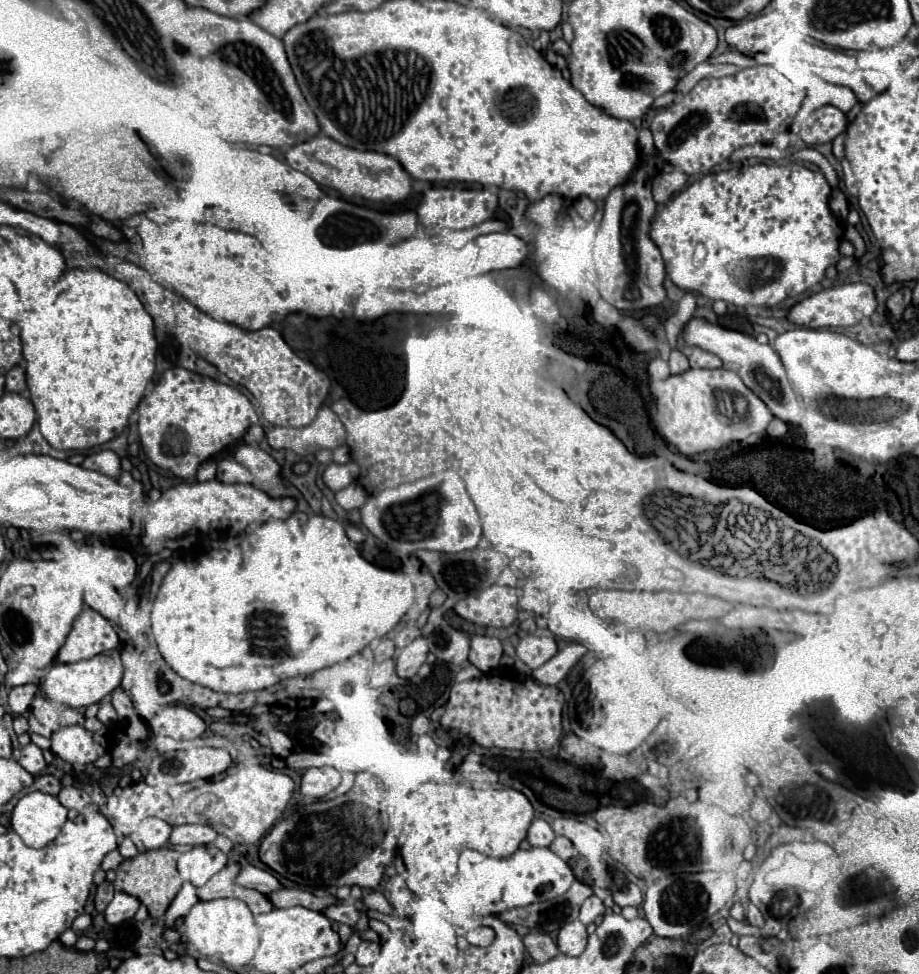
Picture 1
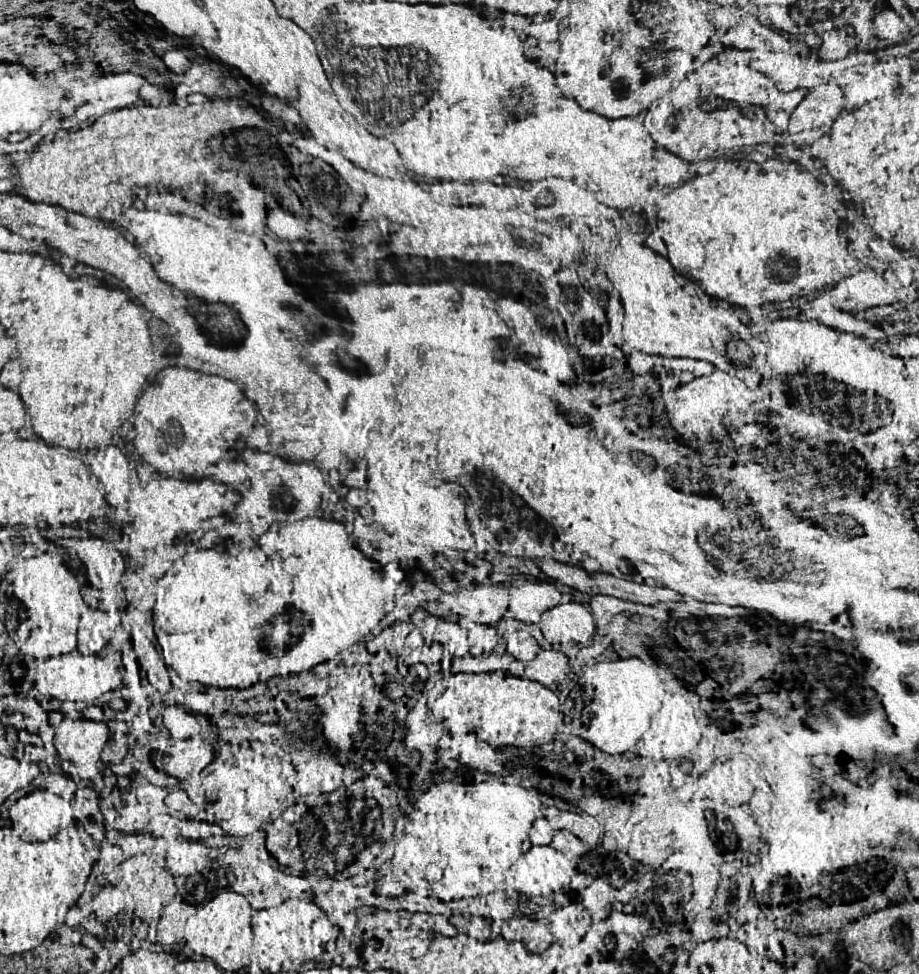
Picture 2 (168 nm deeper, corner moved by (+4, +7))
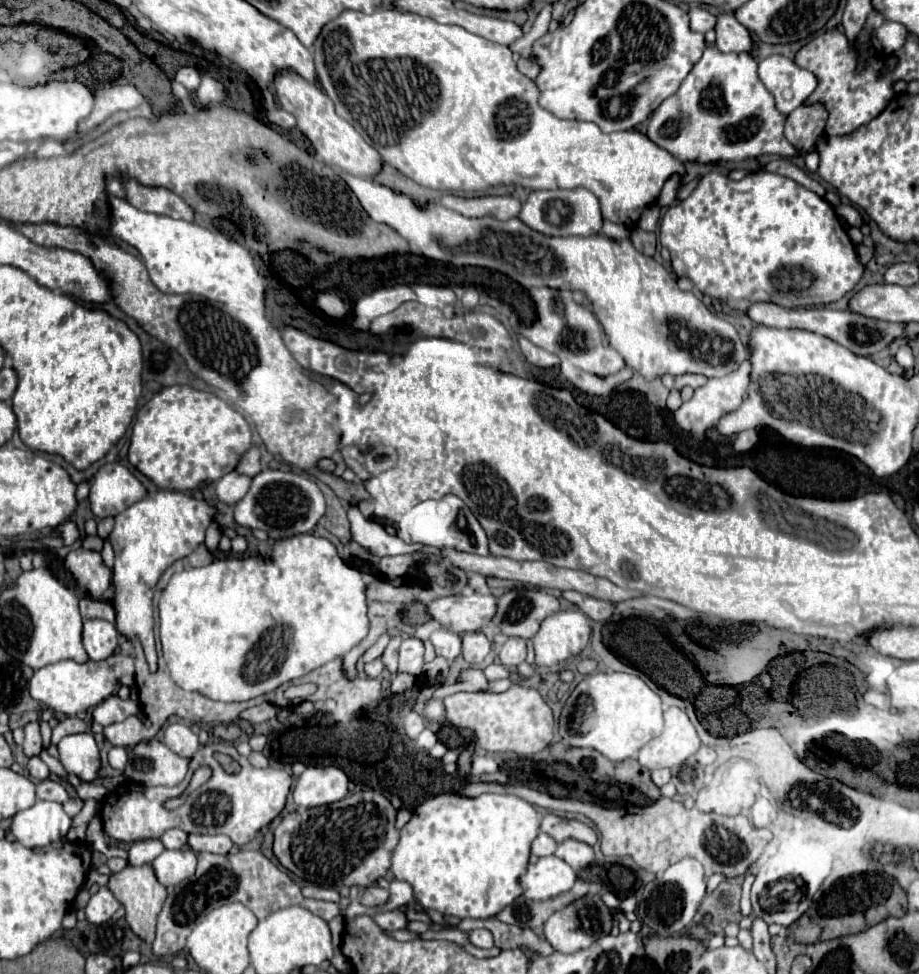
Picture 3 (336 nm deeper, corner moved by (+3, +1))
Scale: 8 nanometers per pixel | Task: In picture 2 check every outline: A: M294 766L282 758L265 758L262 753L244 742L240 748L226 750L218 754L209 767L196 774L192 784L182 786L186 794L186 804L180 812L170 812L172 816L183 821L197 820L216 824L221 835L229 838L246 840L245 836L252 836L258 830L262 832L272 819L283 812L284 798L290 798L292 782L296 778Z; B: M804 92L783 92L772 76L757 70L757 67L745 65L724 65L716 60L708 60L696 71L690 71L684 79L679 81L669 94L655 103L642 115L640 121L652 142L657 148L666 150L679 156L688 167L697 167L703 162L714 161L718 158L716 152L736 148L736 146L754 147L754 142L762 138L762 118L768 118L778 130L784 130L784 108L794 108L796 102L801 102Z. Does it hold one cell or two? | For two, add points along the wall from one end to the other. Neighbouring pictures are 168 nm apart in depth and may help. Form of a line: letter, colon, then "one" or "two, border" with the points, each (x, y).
A: one
B: one

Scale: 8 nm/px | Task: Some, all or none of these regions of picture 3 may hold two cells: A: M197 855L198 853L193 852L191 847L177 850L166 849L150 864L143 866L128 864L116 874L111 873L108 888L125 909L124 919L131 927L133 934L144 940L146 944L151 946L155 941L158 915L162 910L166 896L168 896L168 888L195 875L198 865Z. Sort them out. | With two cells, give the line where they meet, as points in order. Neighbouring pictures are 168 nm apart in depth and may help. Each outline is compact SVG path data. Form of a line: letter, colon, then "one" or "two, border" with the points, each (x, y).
A: two, border (150, 864), (154, 876), (167, 888)

